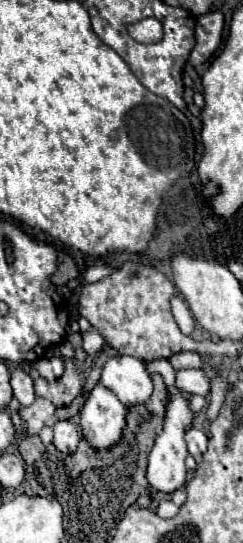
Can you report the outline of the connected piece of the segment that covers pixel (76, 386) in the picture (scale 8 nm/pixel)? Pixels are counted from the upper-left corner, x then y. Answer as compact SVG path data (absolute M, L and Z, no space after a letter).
M66 361L66 371L58 381L46 381L38 377L34 381L34 391L38 397L52 401L54 405L68 405L76 395L82 393L82 379L74 361Z

